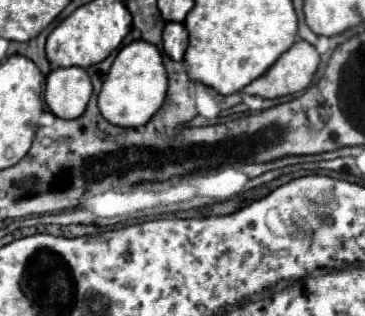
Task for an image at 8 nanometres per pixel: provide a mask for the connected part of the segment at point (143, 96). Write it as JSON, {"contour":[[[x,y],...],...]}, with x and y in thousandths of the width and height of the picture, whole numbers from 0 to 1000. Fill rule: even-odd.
{"contour":[[[362,130],[329,155],[301,231],[285,250],[268,301],[268,339],[279,364],[329,402],[389,402],[444,339],[460,275],[460,237],[444,199],[444,174],[427,142],[405,130]]]}

